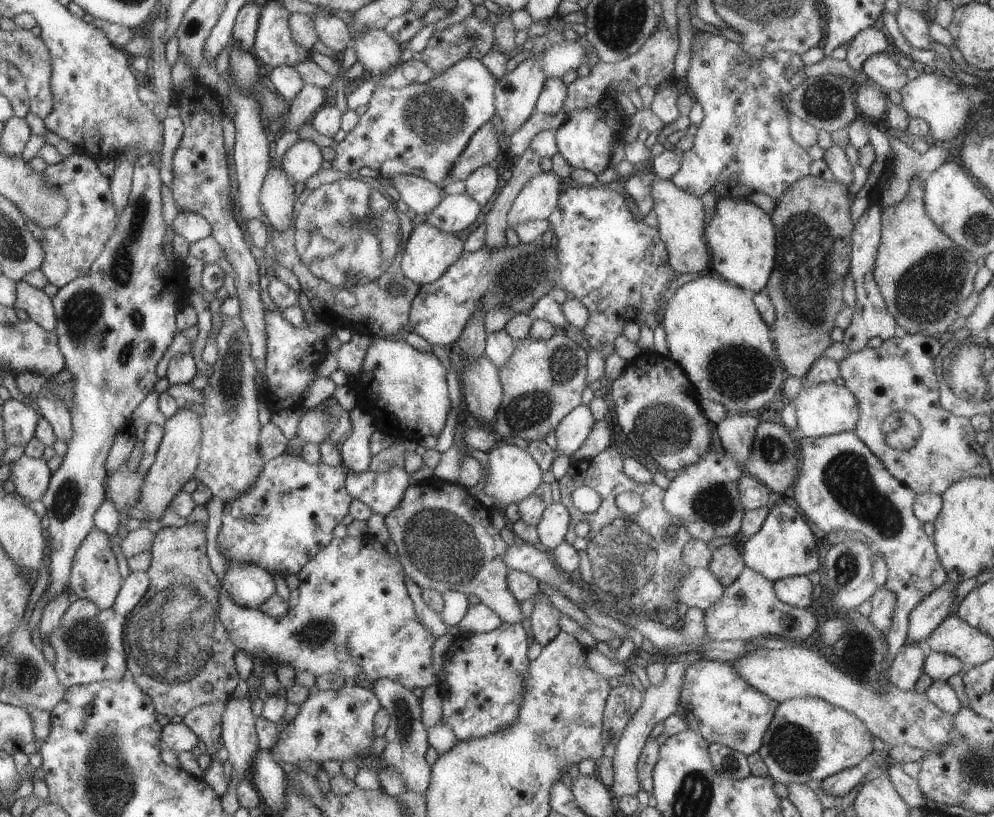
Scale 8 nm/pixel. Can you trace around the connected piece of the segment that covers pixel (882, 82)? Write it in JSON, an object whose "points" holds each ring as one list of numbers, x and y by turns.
{"points":[[884,51,870,55,863,64,863,71,885,92,899,91,909,81,906,72,895,64]]}

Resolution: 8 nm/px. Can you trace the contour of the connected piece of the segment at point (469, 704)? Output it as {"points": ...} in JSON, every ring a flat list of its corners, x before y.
{"points":[[502,622,494,630,485,633,459,633,455,637,444,656,444,678,437,685,442,697,442,721,450,726,459,741,499,733,517,722,525,695,525,675,530,662,528,648,531,643,522,623]]}

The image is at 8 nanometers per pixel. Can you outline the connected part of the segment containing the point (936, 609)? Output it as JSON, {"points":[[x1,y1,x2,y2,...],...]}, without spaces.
{"points":[[950,579,939,586,932,594,924,597,909,614,907,642,918,643,924,640,948,616,956,600,958,584]]}

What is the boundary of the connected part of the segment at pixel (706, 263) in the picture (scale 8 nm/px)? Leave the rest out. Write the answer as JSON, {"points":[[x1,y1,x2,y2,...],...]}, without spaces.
{"points":[[655,176,652,185,654,199,653,211,657,214,658,232,666,245,669,261,673,271,678,274,686,272,704,273,710,267,710,250,705,237,704,205,700,197,688,194,678,188,671,180,662,180]]}

